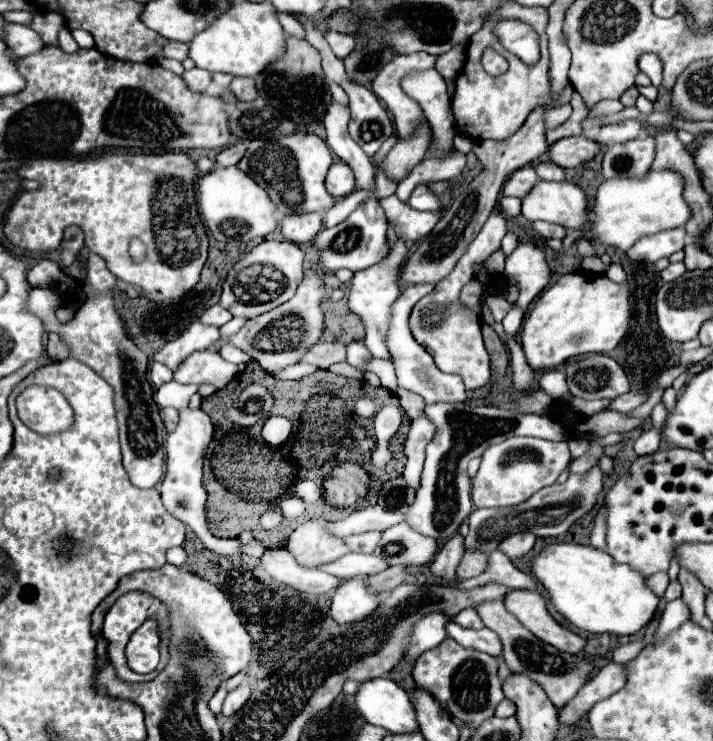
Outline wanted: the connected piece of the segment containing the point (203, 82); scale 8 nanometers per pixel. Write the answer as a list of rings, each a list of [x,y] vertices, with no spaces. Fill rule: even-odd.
[[[194,67],[190,71],[184,71],[182,77],[188,83],[188,87],[192,87],[192,91],[206,91],[206,87],[212,81],[212,75],[204,69],[198,69],[198,67]]]

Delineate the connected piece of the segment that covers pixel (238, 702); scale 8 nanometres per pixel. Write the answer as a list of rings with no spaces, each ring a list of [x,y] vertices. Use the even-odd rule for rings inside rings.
[[[240,685],[236,689],[232,689],[228,695],[226,695],[226,701],[224,701],[224,707],[222,707],[222,715],[228,717],[228,715],[234,715],[250,697],[250,687],[248,685]]]

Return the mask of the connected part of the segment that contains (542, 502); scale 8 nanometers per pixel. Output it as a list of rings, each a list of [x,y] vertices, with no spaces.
[[[596,465],[584,475],[570,473],[568,481],[562,485],[554,483],[550,487],[540,489],[536,495],[532,495],[532,499],[528,499],[528,503],[520,503],[516,507],[502,507],[502,509],[474,509],[472,515],[468,517],[470,533],[466,535],[464,543],[466,547],[474,547],[488,553],[496,549],[506,535],[512,535],[516,531],[532,531],[538,537],[564,535],[580,517],[588,515],[594,509],[596,497],[602,491],[602,487],[604,487],[604,473]]]

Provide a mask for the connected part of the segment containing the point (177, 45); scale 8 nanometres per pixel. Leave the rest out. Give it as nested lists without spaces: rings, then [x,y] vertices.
[[[166,41],[166,45],[164,45],[164,57],[184,61],[184,59],[188,57],[188,43],[180,43],[180,41]]]

